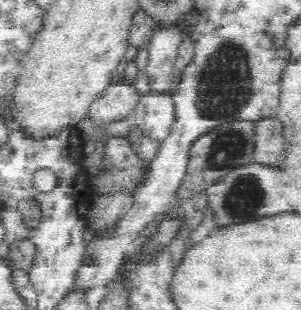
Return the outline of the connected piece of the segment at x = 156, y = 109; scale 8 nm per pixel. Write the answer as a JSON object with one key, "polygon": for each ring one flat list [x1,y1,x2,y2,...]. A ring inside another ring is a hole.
{"polygon":[[150,92,139,98,131,119,144,134,151,139,163,141,170,133,175,121,175,108,172,96]]}

